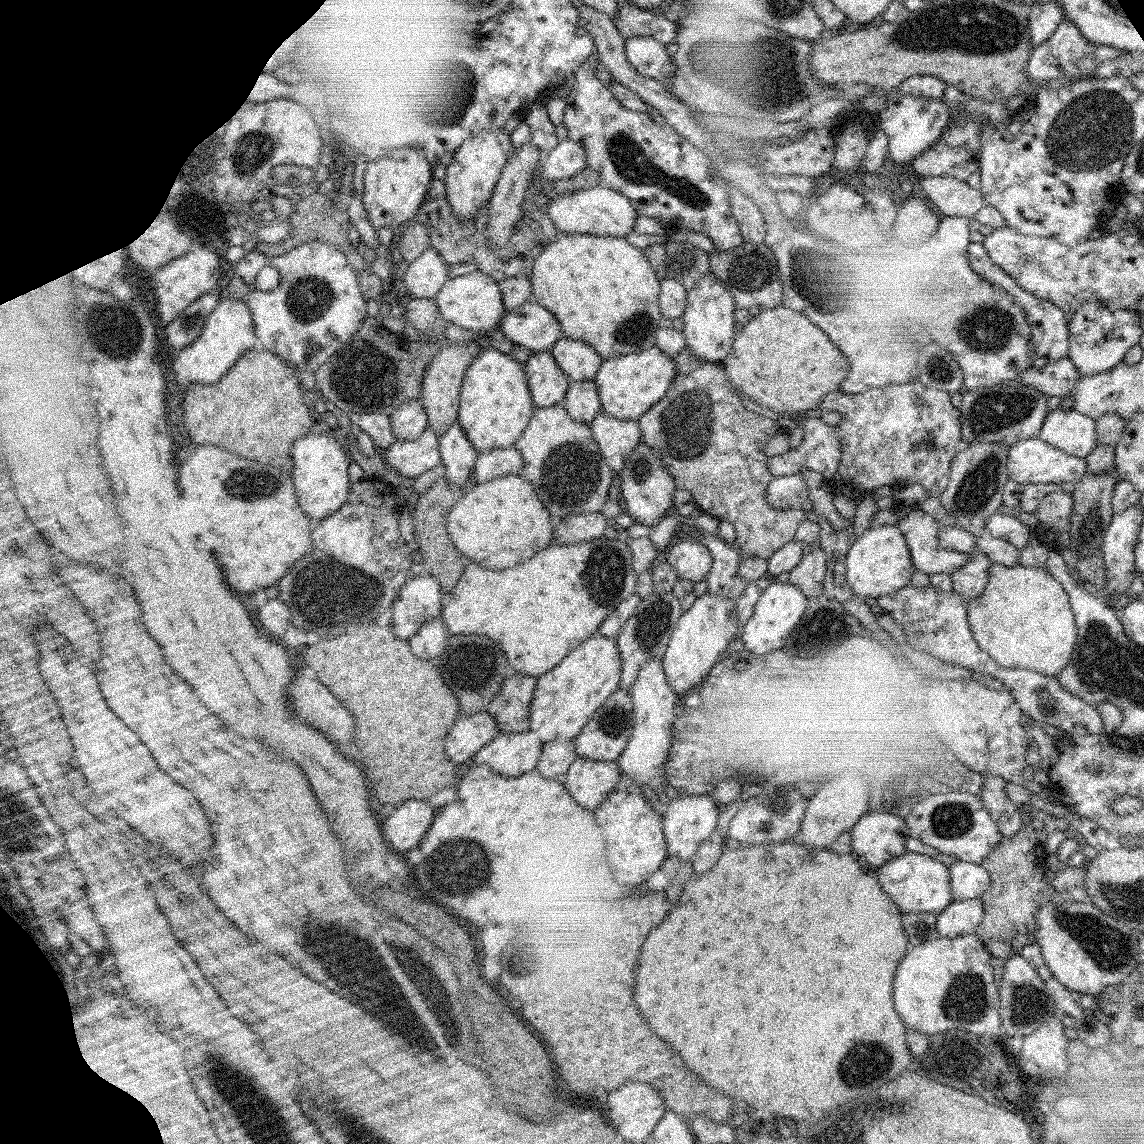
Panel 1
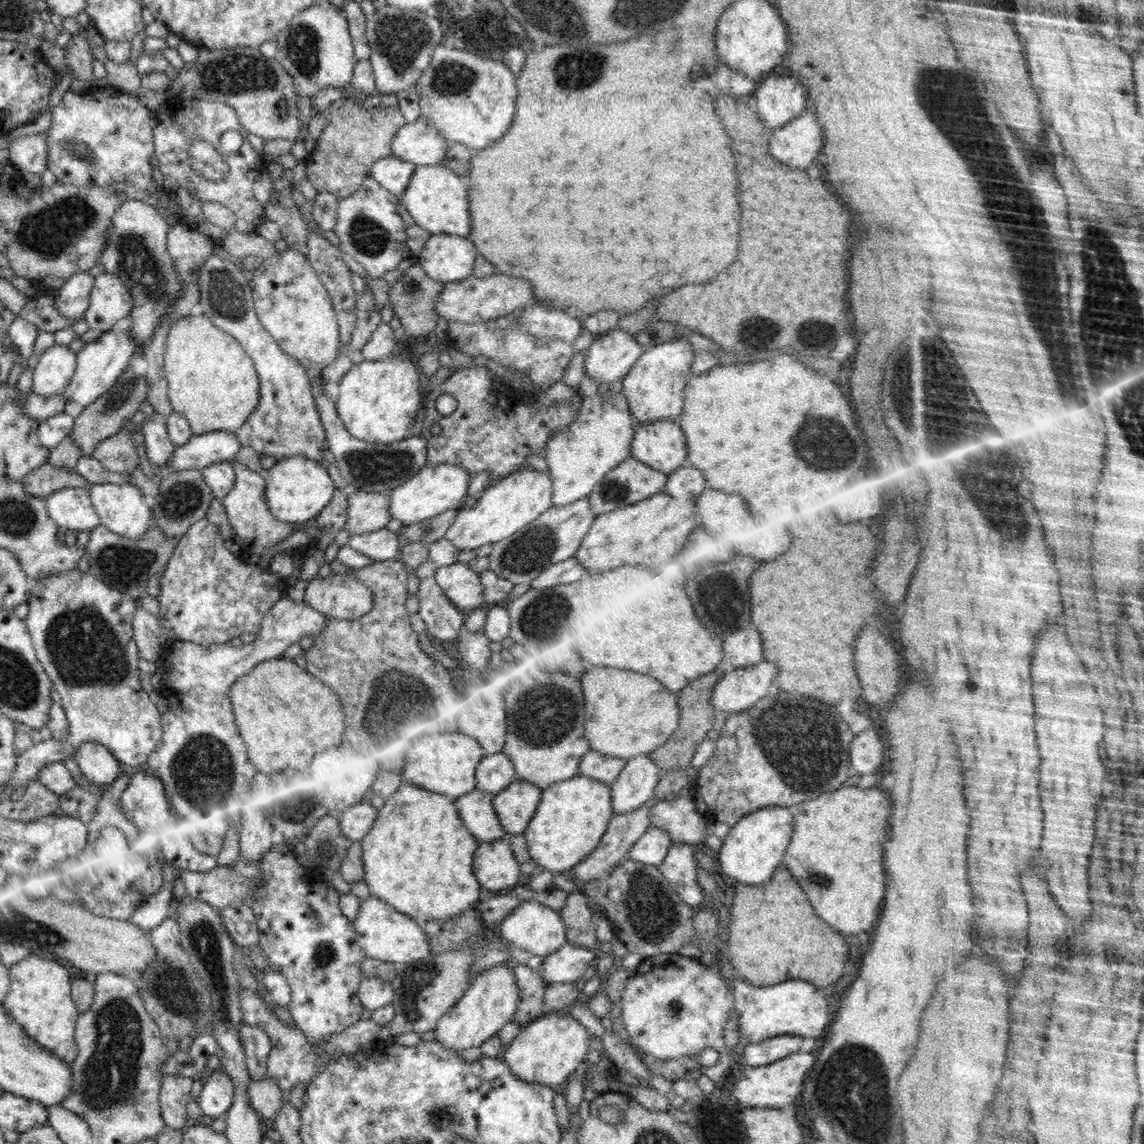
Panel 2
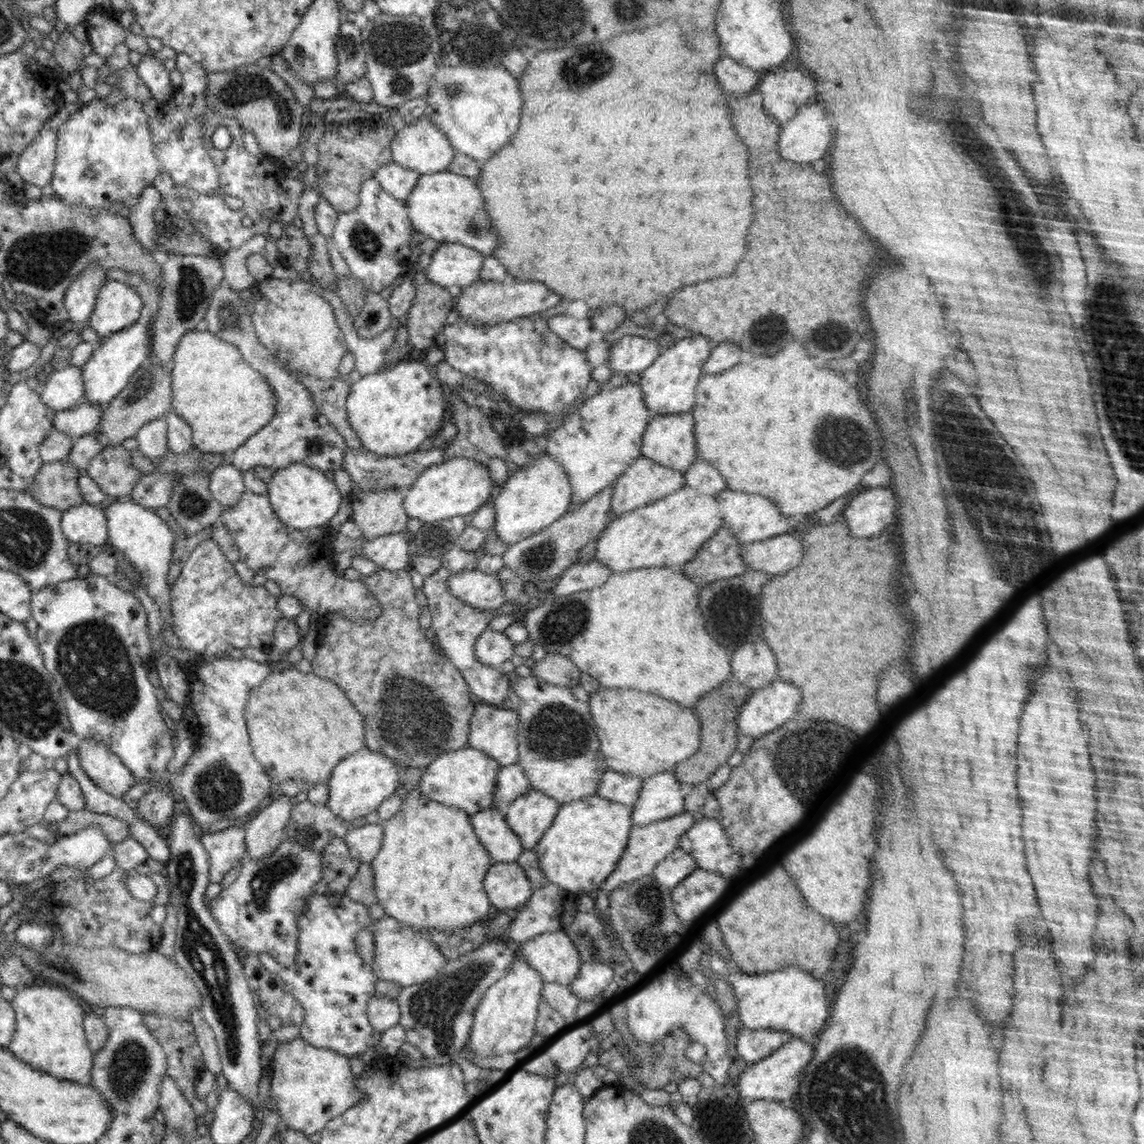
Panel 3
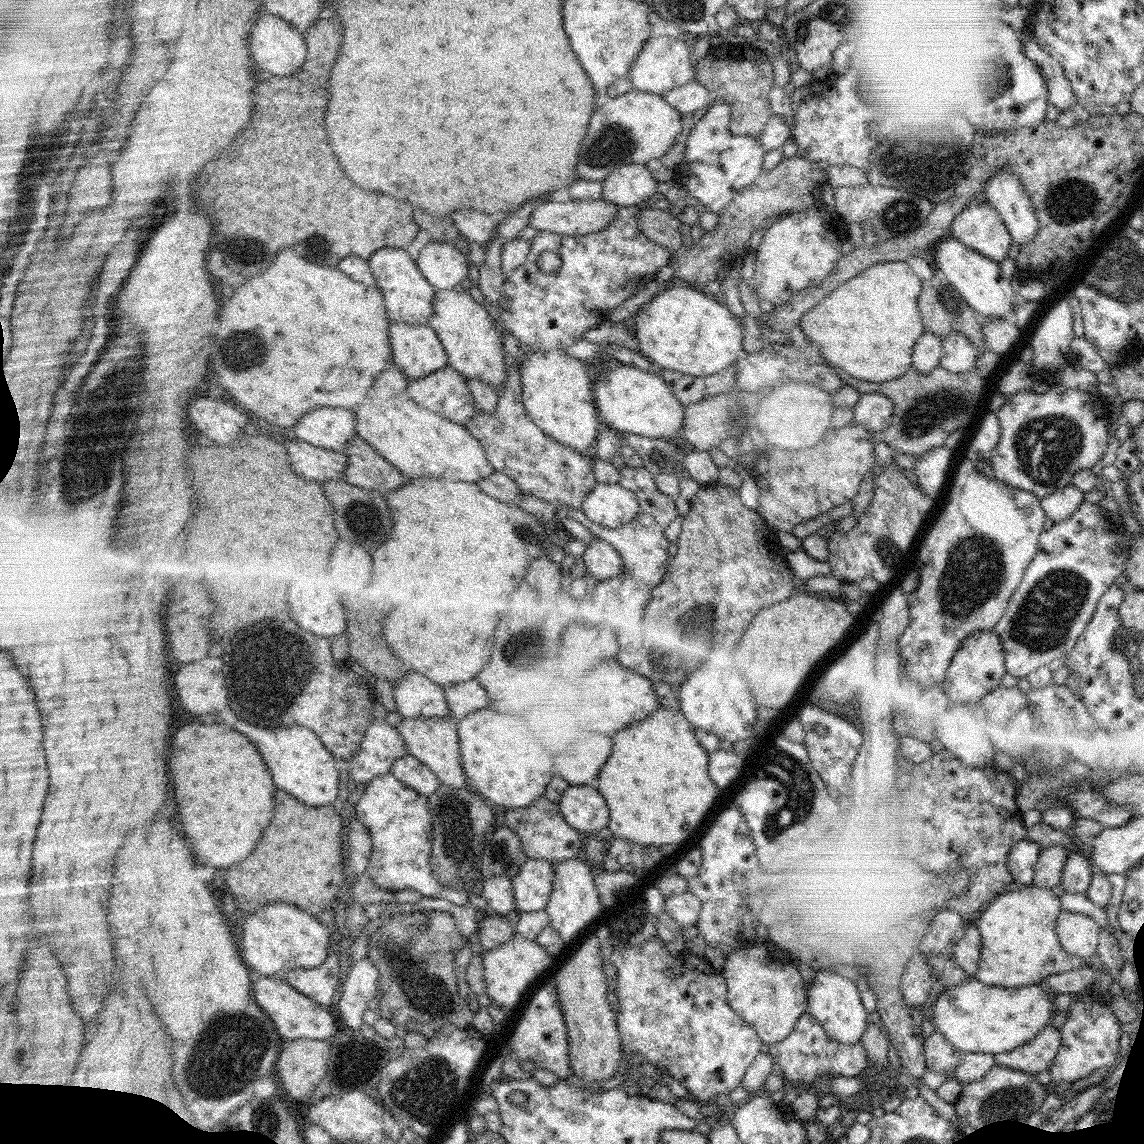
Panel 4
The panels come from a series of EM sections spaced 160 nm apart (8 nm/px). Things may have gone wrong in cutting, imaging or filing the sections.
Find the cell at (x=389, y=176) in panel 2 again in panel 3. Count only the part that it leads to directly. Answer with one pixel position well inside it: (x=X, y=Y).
(x=398, y=182)

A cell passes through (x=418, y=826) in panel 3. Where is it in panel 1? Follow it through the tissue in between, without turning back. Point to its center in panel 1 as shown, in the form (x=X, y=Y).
(x=602, y=291)

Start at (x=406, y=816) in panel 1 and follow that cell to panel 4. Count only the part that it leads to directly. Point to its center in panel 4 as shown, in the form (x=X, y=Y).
(x=219, y=422)

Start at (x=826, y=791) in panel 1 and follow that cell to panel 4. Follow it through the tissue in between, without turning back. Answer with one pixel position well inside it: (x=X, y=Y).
(x=580, y=217)

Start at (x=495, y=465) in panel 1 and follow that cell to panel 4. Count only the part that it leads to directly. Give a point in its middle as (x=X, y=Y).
(x=462, y=698)

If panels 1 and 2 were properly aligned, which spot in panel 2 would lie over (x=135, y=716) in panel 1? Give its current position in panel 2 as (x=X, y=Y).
(x=1027, y=740)

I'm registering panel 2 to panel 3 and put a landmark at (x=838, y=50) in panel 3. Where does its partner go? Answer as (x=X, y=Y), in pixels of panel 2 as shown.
(x=847, y=46)

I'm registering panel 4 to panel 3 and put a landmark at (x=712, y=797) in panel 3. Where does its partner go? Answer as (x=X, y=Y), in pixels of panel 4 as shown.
(x=389, y=709)

